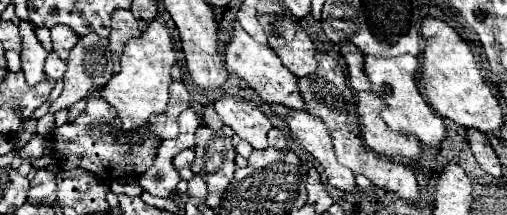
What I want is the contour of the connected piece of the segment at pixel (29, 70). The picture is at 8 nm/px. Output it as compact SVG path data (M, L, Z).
M22 19L18 23L18 29L20 29L20 37L22 37L22 53L20 53L22 71L26 75L26 81L30 85L36 85L46 77L42 67L44 67L44 59L46 59L48 51L44 51L44 47L36 39L36 29L32 27L32 23L28 19Z

